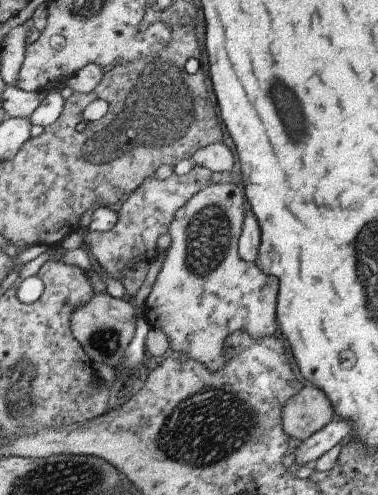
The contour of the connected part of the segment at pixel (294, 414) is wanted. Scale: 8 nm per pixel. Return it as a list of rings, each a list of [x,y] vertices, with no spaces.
[[[304,386],[284,404],[280,420],[283,431],[294,440],[305,438],[336,418],[328,399],[318,388]]]

